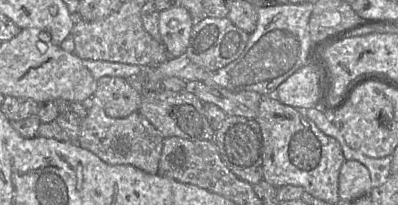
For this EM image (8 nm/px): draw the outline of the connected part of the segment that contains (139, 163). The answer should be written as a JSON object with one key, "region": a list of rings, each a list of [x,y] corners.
{"region":[[[95,100],[88,102],[88,114],[81,120],[78,145],[89,150],[102,161],[110,165],[131,165],[150,174],[158,174],[159,161],[163,148],[164,138],[161,133],[138,111],[121,117],[112,118],[108,116],[104,109]]]}

